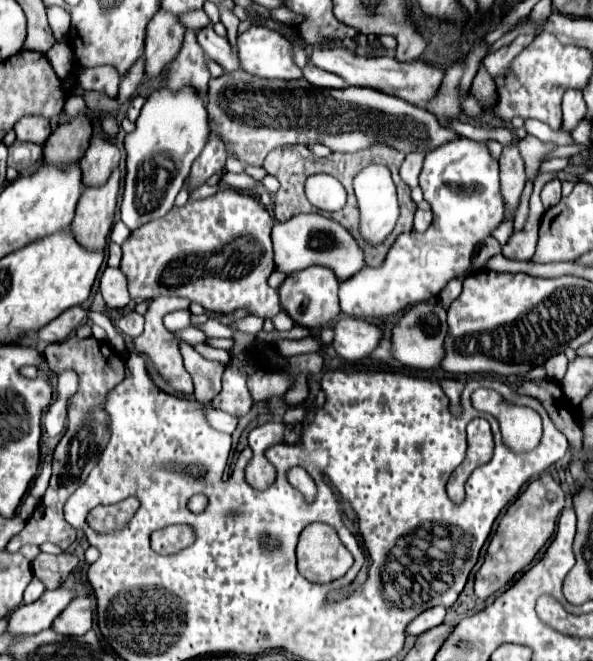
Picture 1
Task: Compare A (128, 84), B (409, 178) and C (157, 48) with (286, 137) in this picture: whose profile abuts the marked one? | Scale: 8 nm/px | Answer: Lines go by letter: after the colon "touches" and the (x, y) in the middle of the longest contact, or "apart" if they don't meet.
A: apart
B: touches (414, 152)
C: apart

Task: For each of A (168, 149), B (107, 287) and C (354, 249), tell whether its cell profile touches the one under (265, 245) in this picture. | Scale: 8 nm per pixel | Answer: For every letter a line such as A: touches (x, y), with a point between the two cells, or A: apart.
A: touches (153, 220)
B: touches (126, 282)
C: touches (272, 246)

